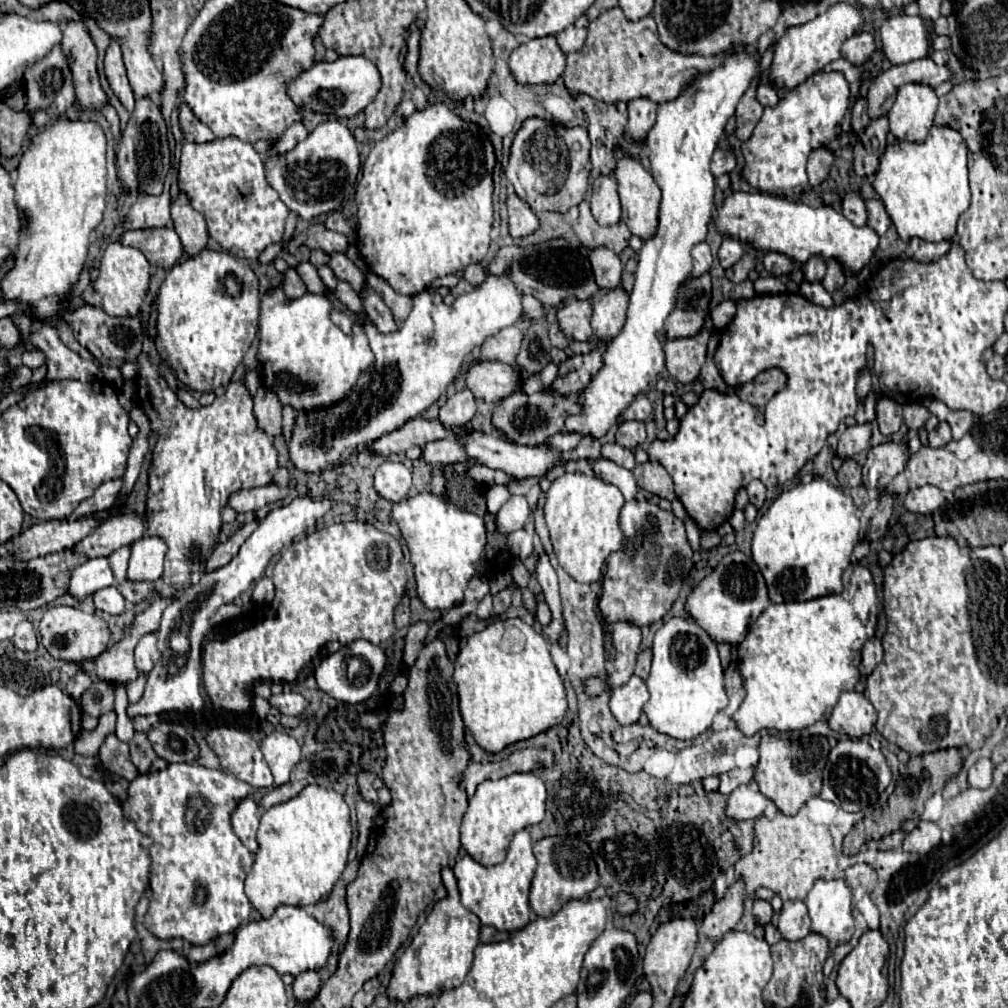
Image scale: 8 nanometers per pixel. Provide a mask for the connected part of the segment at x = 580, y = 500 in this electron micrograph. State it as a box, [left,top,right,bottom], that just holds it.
[544,473,624,583]

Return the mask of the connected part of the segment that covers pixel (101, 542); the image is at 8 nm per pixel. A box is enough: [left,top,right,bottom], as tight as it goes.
[72,513,146,559]

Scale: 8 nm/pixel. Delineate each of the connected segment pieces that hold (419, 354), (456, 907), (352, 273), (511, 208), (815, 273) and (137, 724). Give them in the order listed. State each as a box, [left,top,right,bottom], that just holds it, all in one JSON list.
[[288,273,522,471],[388,867,480,1001],[328,253,366,295],[506,193,538,237],[802,255,826,281],[134,716,159,731]]

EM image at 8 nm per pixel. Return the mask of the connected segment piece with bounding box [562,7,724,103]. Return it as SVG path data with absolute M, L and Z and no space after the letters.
M614 7L590 23L584 47L568 53L562 81L570 93L586 93L606 103L632 101L638 97L664 103L676 99L676 95L680 95L680 91L690 83L690 77L708 73L710 69L718 67L722 59L724 53L718 57L676 53L664 47L664 43L658 39L656 23L650 15L632 23L624 17L620 7Z

